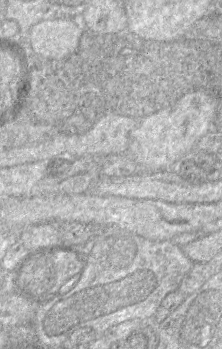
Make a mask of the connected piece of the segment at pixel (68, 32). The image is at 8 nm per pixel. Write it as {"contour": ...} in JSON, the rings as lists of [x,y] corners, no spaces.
{"contour":[[[72,18],[43,20],[29,31],[29,44],[40,58],[62,61],[78,50],[85,28]]]}

